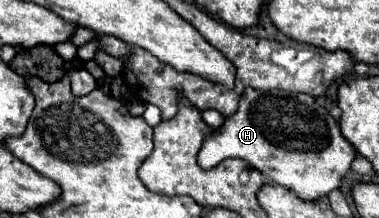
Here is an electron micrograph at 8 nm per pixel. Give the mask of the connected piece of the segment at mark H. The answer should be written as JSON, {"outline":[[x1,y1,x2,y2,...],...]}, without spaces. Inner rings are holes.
{"outline":[[248,88,240,96,238,110,204,140,198,152,198,164,210,170,226,158,240,158,268,176,268,180,296,192,302,200,318,200,340,188,354,156,354,146,344,140,338,122,312,96]]}

